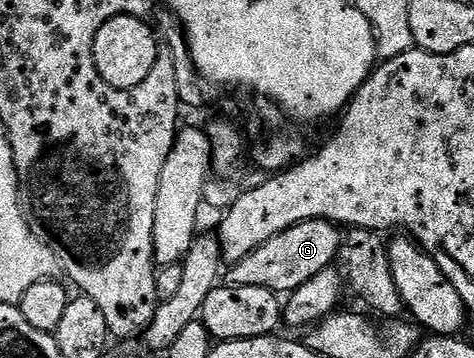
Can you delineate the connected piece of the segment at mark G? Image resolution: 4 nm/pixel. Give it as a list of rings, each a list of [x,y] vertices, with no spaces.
[[[304,219],[302,223],[271,237],[271,241],[259,245],[259,249],[243,257],[243,261],[232,264],[227,271],[228,286],[255,285],[278,293],[291,293],[311,281],[315,273],[323,273],[334,266],[338,262],[342,242],[343,231],[338,224],[330,223],[328,219]]]

